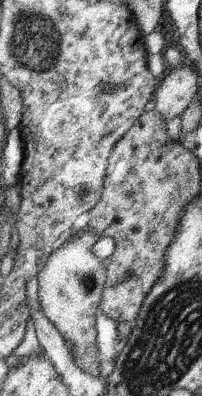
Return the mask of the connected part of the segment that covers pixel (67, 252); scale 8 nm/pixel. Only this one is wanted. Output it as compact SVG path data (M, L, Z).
M89 225L81 232L69 235L50 256L48 264L40 272L41 304L45 313L58 326L64 338L73 345L74 359L88 374L102 375L102 364L98 360L96 337L96 314L103 306L104 292L108 283L108 268L104 259L94 254L100 235Z

